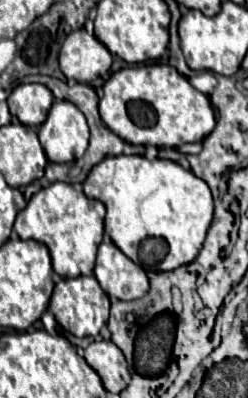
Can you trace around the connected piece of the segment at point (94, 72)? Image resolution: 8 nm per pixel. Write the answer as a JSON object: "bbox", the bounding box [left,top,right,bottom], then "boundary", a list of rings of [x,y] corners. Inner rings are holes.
{"bbox":[59,28,111,84],"boundary":[[[83,28],[71,32],[59,52],[59,66],[65,78],[73,78],[81,84],[91,84],[93,80],[107,76],[111,62],[111,52]]]}

